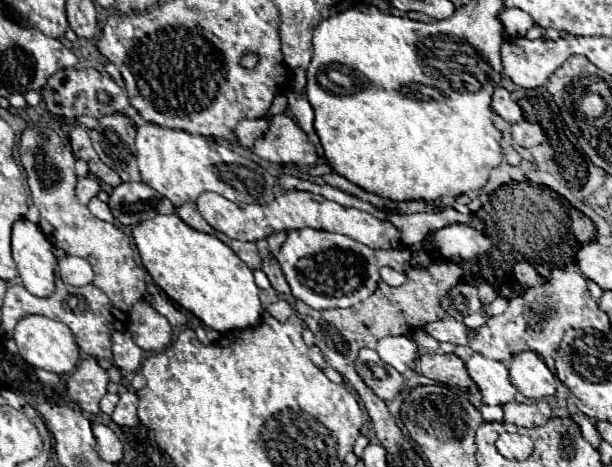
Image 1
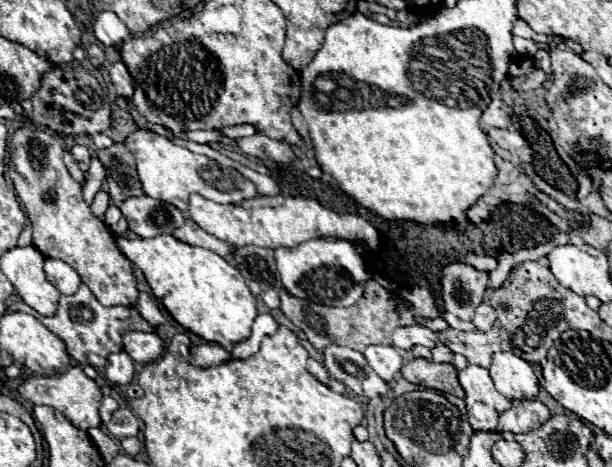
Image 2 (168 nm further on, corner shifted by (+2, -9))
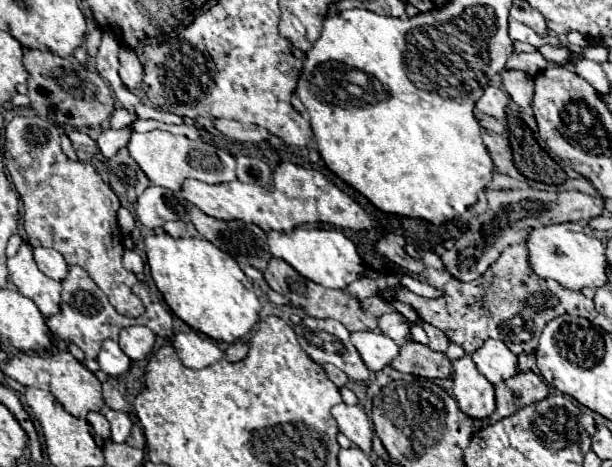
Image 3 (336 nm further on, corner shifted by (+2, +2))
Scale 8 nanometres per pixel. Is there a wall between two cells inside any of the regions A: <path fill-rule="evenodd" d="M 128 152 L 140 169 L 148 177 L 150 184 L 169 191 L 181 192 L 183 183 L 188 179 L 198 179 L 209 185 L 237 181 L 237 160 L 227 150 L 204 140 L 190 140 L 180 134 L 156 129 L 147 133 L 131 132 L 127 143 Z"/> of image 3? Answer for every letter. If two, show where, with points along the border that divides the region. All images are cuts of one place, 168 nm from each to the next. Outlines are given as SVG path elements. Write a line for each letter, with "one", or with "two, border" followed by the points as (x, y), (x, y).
A: one

